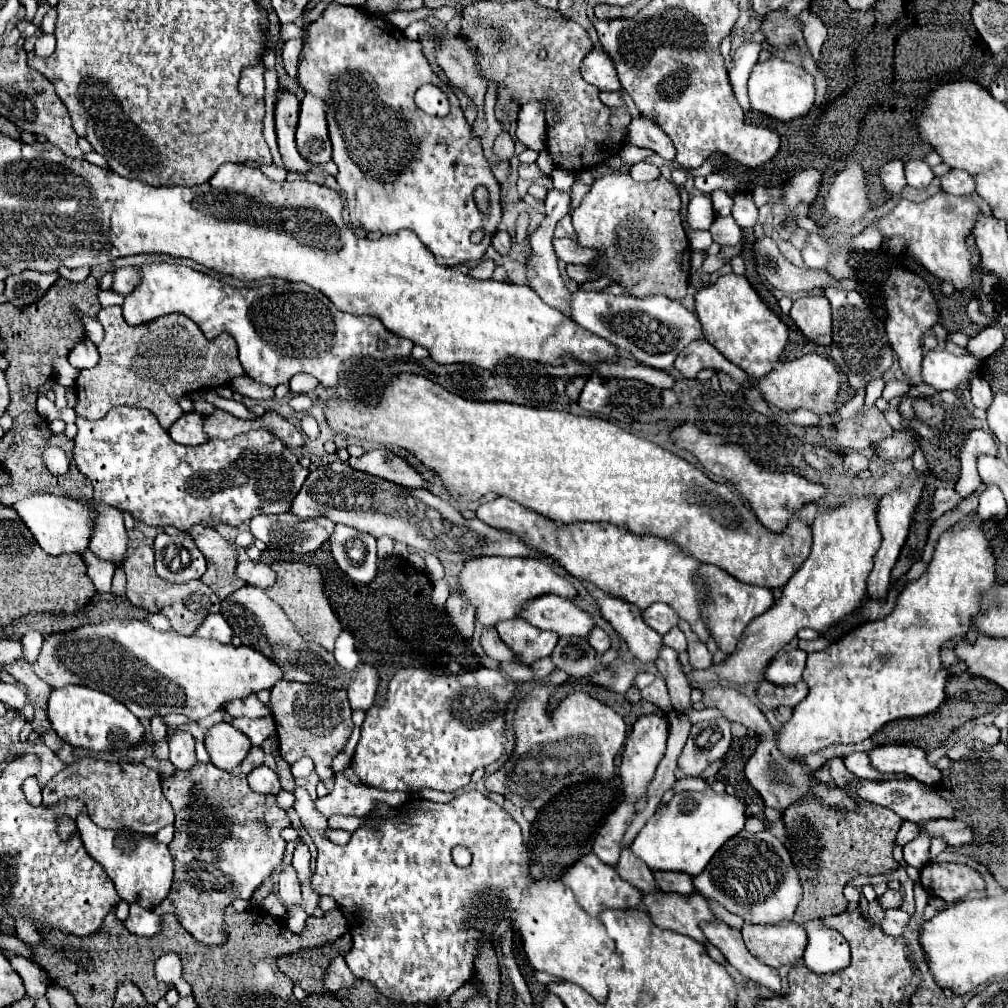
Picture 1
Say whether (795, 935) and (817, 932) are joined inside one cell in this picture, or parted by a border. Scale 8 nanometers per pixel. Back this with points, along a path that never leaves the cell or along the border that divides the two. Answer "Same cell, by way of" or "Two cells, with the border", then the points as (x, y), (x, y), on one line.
Two cells, with the border (802, 963), (803, 955), (806, 951), (806, 946), (808, 945), (808, 935), (803, 925)

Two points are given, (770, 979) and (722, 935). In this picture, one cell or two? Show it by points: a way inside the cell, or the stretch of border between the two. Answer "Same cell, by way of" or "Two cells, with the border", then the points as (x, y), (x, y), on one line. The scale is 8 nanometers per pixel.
Same cell, by way of (746, 956)

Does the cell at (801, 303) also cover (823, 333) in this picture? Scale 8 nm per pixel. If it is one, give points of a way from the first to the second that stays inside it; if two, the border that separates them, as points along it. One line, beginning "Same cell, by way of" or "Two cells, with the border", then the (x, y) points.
Same cell, by way of (809, 318)

